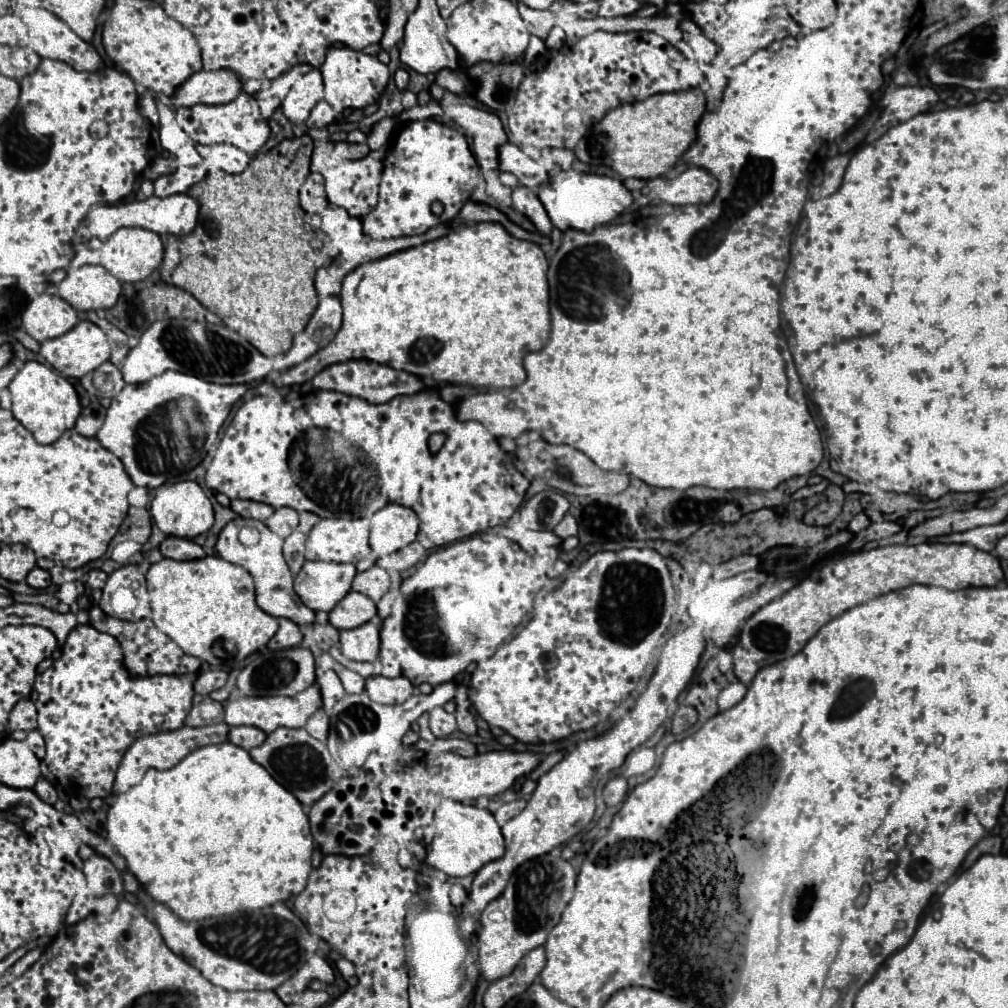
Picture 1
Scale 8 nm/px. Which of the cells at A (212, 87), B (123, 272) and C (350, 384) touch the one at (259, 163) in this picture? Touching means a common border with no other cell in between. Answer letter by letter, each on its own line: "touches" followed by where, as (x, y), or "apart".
A: apart
B: touches (163, 255)
C: apart

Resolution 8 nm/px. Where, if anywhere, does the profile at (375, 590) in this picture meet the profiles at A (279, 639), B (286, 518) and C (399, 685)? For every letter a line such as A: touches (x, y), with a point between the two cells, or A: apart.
A: apart
B: apart
C: apart

